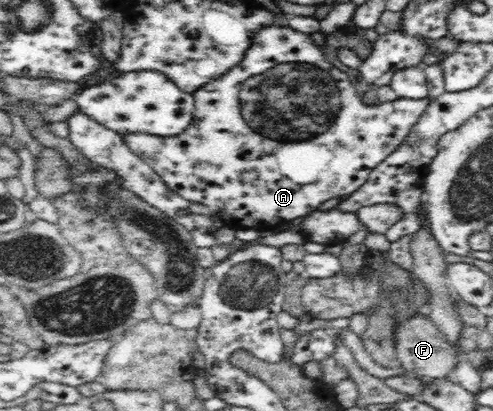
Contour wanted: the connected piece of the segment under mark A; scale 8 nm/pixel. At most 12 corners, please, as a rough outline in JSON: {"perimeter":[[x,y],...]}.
{"perimeter":[[254,31],[181,134],[123,140],[263,238],[350,195],[430,99],[369,110],[310,35]]}

